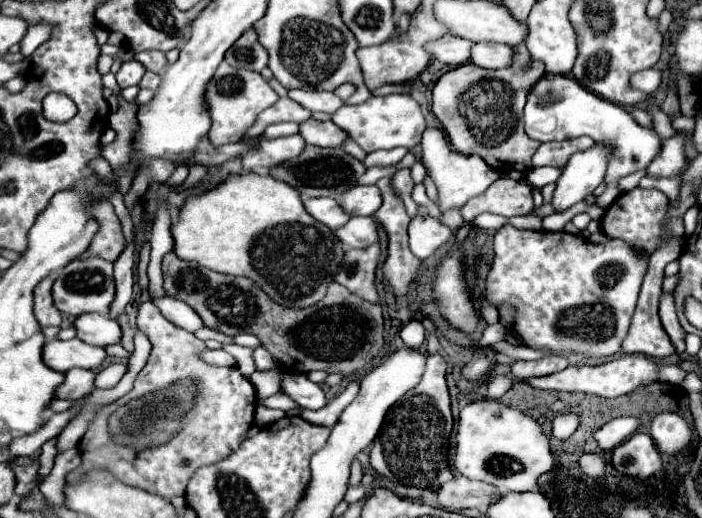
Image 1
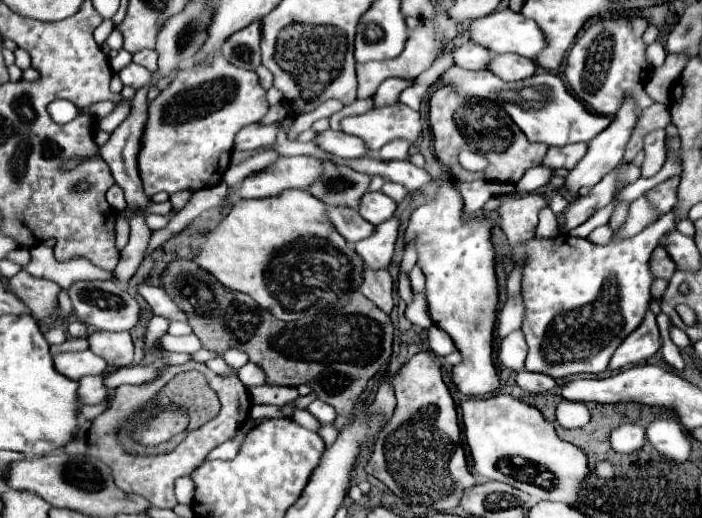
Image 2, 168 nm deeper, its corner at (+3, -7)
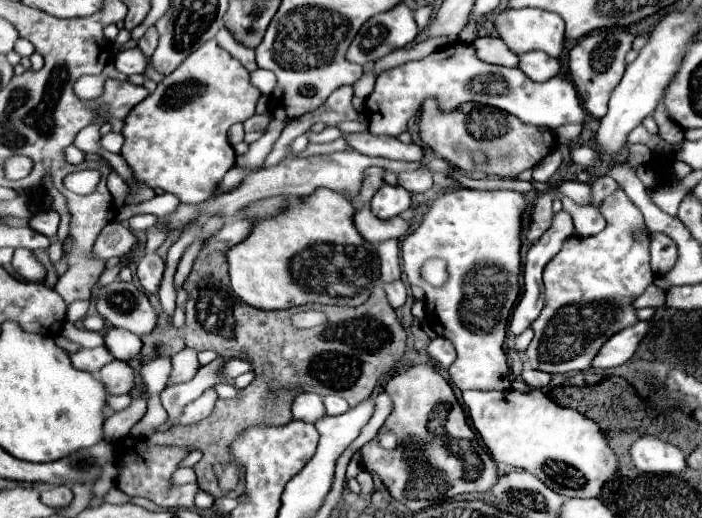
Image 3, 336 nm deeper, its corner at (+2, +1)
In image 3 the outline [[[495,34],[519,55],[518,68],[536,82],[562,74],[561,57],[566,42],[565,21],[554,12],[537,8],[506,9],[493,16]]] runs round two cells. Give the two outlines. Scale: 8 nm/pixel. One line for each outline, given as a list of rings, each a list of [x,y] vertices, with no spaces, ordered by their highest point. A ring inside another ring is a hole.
[[[537,8],[506,9],[493,16],[493,21],[495,34],[502,38],[505,44],[518,55],[541,51],[552,58],[558,58],[564,51],[566,26],[559,14]]]
[[[532,51],[519,55],[518,68],[536,82],[551,80],[551,78],[562,74],[561,61],[552,58],[545,52]]]

